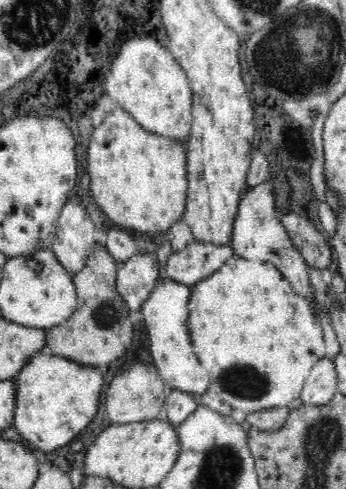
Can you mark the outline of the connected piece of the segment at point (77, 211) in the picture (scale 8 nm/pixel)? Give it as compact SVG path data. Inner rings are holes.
M73 203L63 205L58 215L55 239L49 249L72 275L85 267L87 259L81 257L87 253L87 249L93 251L96 245L93 230L94 223L85 217L83 207Z

